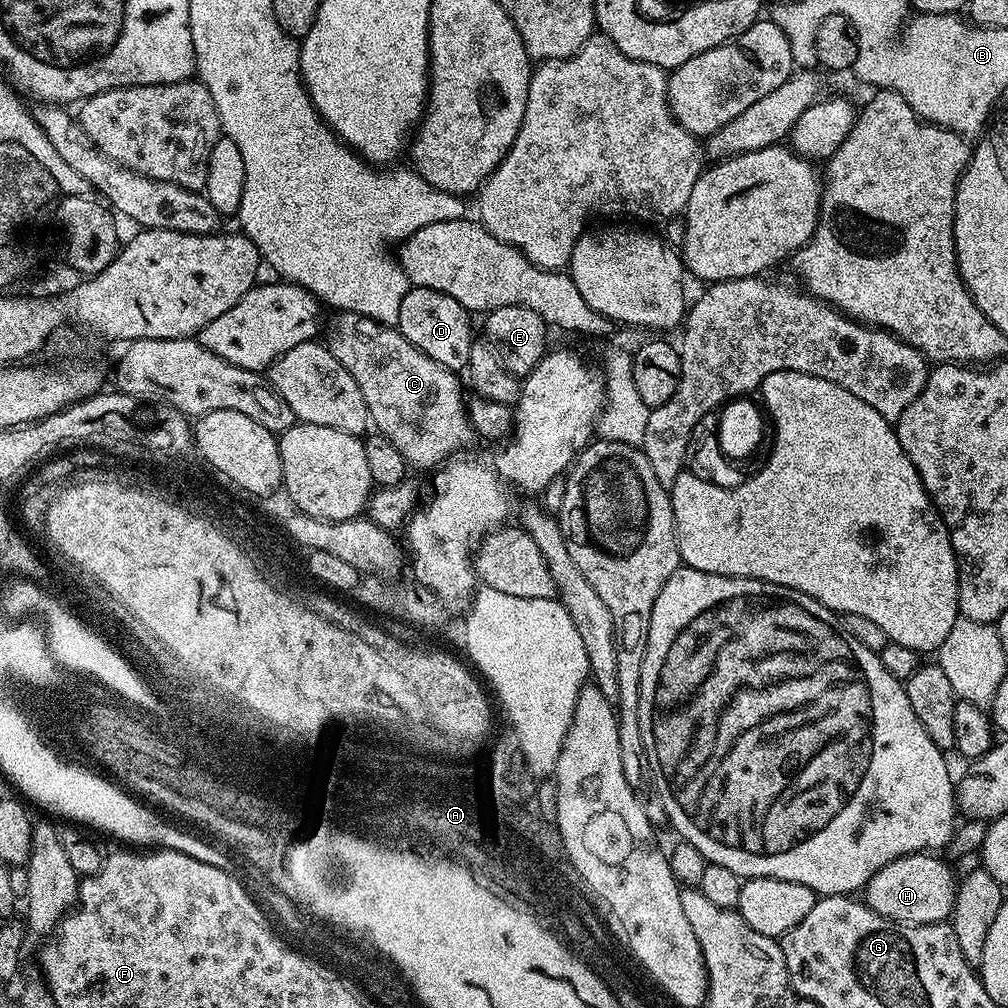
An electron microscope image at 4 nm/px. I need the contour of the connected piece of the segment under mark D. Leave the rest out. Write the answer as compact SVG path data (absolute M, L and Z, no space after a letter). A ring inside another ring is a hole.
M409 287L406 298L402 298L402 310L398 310L398 322L395 327L400 329L418 350L422 350L434 362L442 362L450 371L460 374L467 369L470 362L470 350L474 343L472 337L472 320L467 308L463 308L454 298L429 288Z

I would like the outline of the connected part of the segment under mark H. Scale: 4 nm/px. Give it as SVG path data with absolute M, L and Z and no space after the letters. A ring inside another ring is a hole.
M912 853L887 863L863 889L864 902L878 915L905 924L934 924L945 921L956 898L953 869L931 853Z

